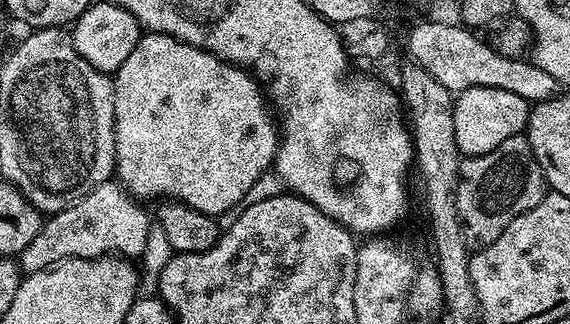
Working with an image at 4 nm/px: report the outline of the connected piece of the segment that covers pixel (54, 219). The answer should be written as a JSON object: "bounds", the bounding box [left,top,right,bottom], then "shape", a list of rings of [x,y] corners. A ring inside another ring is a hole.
{"bounds":[20,182,152,274],"shape":[[[107,182],[96,186],[71,208],[53,213],[43,223],[36,238],[24,246],[20,257],[21,271],[26,274],[43,272],[63,260],[95,260],[98,256],[115,254],[135,258],[145,250],[150,240],[150,222],[152,226],[151,213],[141,207],[145,208],[121,183]]]}

